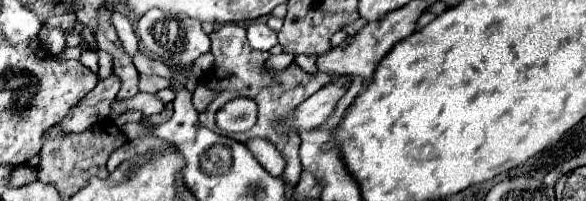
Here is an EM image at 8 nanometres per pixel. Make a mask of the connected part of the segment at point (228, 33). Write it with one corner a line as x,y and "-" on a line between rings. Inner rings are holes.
225,24
223,28
215,30
211,34
211,52
215,56
215,62
213,62
213,70
211,74
203,80
205,86
213,86
213,90
216,91
217,96
215,100
207,106
207,110
203,110
199,114
199,120
205,128
225,136
227,132
221,130
217,124
215,124
215,112
227,104
229,100
237,98
237,96
245,96
245,98
251,98
257,102
259,106
259,118
257,118
257,124
249,130
249,132
241,132
241,134
231,134
235,136
237,142
247,142
249,138
255,138
255,136
261,136
261,138
267,138
271,140
277,150
285,156
287,160
287,168
285,168
285,174
283,178
291,184
297,184
299,182
299,176
301,176
301,160
299,160
299,146
301,146
301,140
297,134
279,134
275,130
275,122
283,116
287,116
297,104
301,104
303,100
307,100
311,94
315,94
319,88
323,88
325,84
333,82
335,78
339,76
333,76
333,74
323,74
323,72
315,72
315,74
307,74
299,64
289,64
285,70
269,70
265,68
265,62
269,58
269,52
261,52
261,50
253,50
249,44
247,44
247,36
245,36
245,28
237,26
237,24

